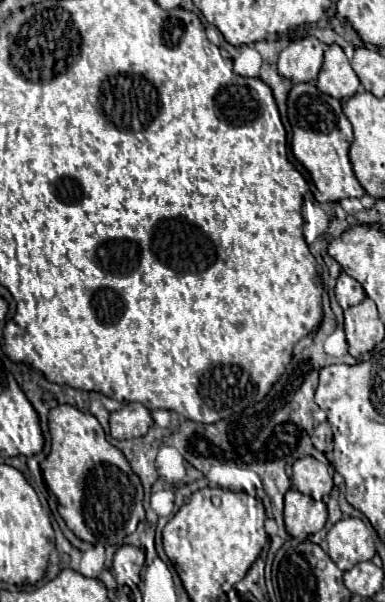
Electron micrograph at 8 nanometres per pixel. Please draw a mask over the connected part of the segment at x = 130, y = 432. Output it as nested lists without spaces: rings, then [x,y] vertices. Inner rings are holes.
[[[127,403],[123,409],[111,413],[109,423],[115,439],[133,439],[147,435],[149,427],[153,425],[153,417],[141,403]]]

